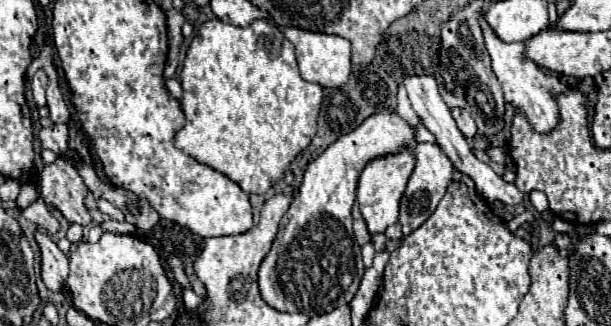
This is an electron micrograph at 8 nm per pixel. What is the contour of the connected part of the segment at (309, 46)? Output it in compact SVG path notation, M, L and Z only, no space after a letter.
M282 29L286 39L290 39L296 47L296 59L300 67L302 79L310 83L318 83L322 87L342 87L348 83L352 63L350 63L350 41L324 33L310 33L302 29Z

